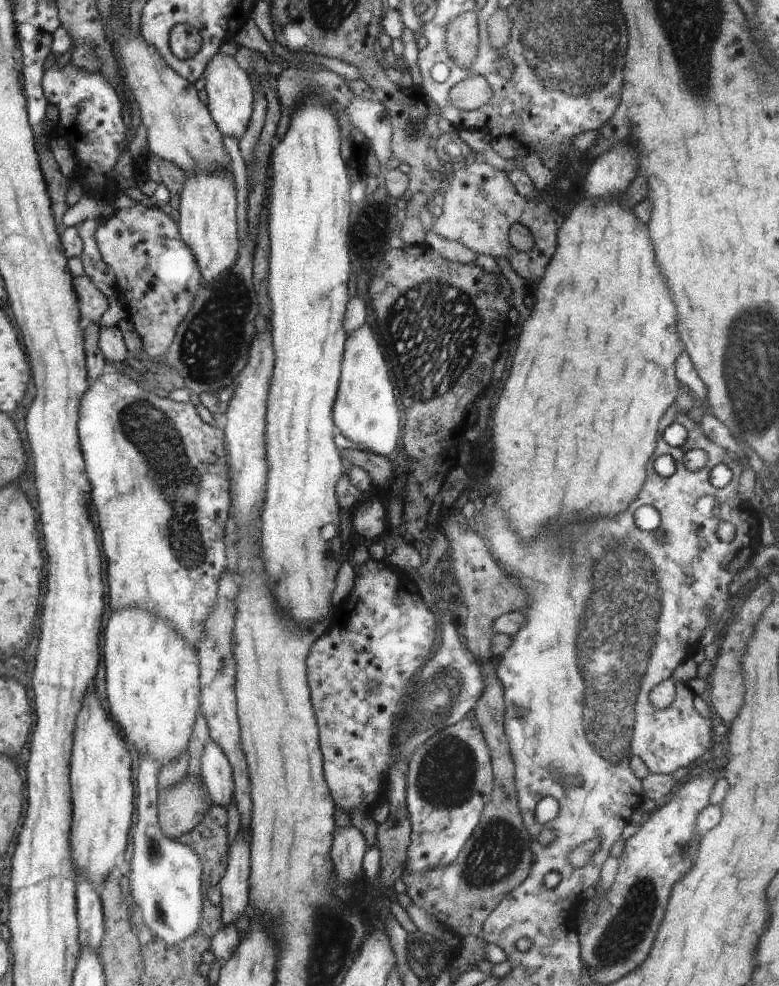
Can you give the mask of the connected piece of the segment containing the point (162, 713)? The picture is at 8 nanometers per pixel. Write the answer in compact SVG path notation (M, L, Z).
M122 608L112 612L104 633L104 672L106 672L106 700L112 718L126 732L138 756L148 756L160 764L170 764L172 758L182 754L190 742L190 734L196 722L196 712L201 708L201 682L196 645L188 642L176 626L166 618L158 618L152 612L140 608Z

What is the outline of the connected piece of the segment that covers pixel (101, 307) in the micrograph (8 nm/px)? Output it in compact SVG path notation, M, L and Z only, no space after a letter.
M86 275L74 279L74 288L78 288L78 308L82 308L82 316L86 316L87 322L99 323L109 308L107 298Z

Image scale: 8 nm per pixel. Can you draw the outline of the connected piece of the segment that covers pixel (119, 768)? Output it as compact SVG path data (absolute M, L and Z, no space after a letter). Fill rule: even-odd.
M88 692L86 698L82 700L82 712L78 712L77 723L76 726L74 726L74 852L78 852L78 872L76 872L76 881L82 876L82 878L90 880L90 884L92 884L94 888L98 888L102 884L104 878L110 878L108 874L110 874L112 870L116 870L116 868L114 868L116 858L122 856L122 854L126 852L124 848L126 848L126 844L128 844L128 830L130 830L130 824L132 824L132 814L134 814L132 756L128 754L128 750L126 750L126 746L124 746L124 742L122 742L122 738L120 738L116 726L112 724L110 716L108 716L106 710L102 708L98 694L96 694L96 692Z

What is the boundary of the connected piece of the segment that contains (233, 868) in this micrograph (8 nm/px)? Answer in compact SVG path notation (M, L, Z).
M238 831L232 844L229 844L226 870L217 884L221 894L221 919L224 925L234 924L241 914L247 913L251 908L250 873L250 838Z

